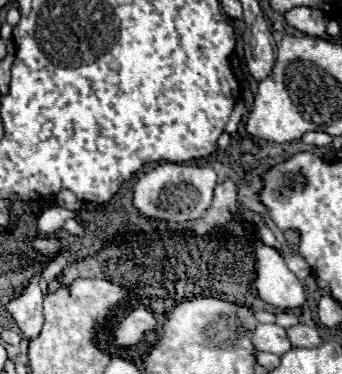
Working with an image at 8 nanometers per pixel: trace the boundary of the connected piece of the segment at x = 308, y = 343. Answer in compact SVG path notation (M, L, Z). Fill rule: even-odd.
M302 323L288 329L288 337L290 337L294 347L318 347L322 343L320 333L314 327L308 327Z

